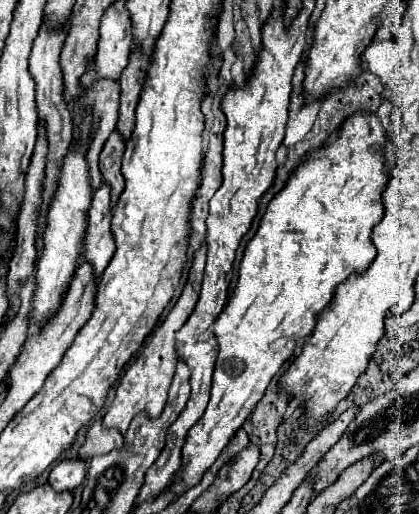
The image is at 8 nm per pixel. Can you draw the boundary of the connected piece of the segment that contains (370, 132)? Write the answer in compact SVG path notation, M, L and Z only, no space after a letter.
M357 113L353 117L349 117L341 131L329 141L325 143L319 151L315 151L313 155L309 155L307 163L301 165L293 175L291 179L287 181L287 185L271 199L269 207L267 207L267 213L263 215L261 219L261 227L259 231L255 233L255 237L247 243L247 249L245 249L245 255L243 255L243 261L241 261L241 269L239 269L239 281L237 281L237 287L233 291L233 297L229 299L225 311L219 315L219 319L215 321L215 335L217 335L217 343L219 343L219 355L217 355L217 363L215 363L215 373L213 373L213 387L211 387L211 399L209 399L209 405L201 417L201 421L197 421L195 427L191 427L189 435L187 435L187 441L185 441L185 447L183 447L183 467L179 469L179 473L175 475L175 479L171 481L171 485L167 487L171 493L175 493L177 497L191 489L195 483L199 483L199 479L203 477L203 473L215 463L215 459L219 457L219 453L223 451L223 447L233 439L233 435L239 431L239 427L251 417L251 413L255 411L257 403L263 399L265 395L265 389L269 387L273 375L281 369L281 365L295 353L297 347L301 347L305 343L305 339L311 335L313 327L315 327L315 319L317 315L327 307L327 303L333 299L335 295L335 287L339 283L343 283L351 273L361 273L363 269L369 267L369 263L375 259L375 247L371 243L371 227L375 227L383 215L385 215L385 209L383 209L383 191L389 183L389 173L387 173L387 163L385 163L385 127L381 125L381 121L371 115L371 113Z

